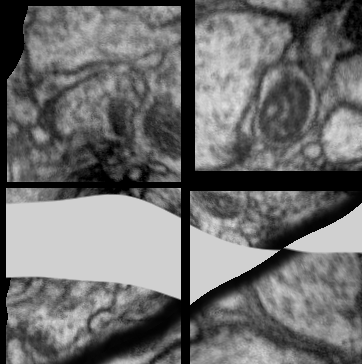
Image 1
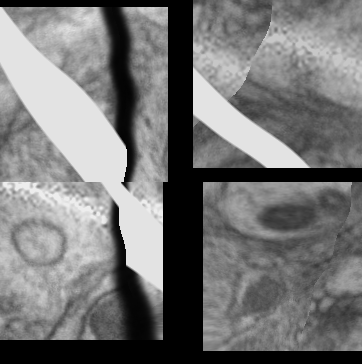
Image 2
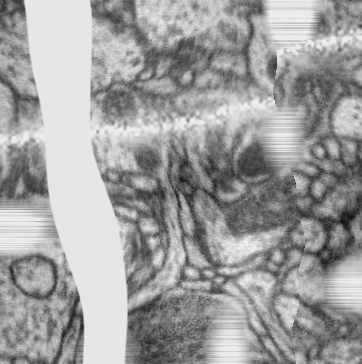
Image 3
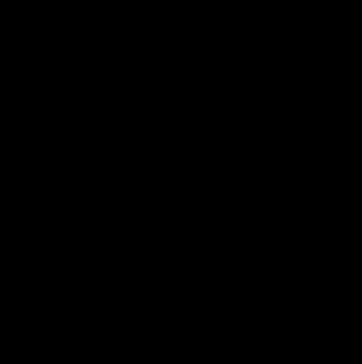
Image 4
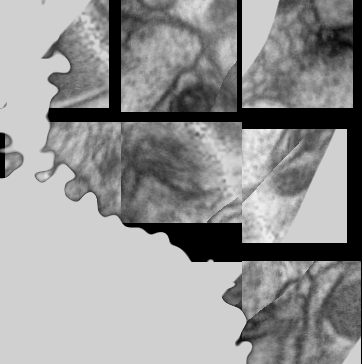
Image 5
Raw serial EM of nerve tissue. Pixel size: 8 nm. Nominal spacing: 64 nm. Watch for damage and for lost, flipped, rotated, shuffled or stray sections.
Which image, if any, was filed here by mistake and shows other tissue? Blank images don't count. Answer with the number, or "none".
none

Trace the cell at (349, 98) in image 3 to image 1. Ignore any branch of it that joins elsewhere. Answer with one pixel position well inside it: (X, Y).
(347, 139)

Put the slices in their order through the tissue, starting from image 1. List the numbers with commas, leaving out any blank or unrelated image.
1, 5, 2, 3

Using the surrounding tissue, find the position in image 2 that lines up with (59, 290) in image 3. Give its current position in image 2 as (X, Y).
(67, 260)

